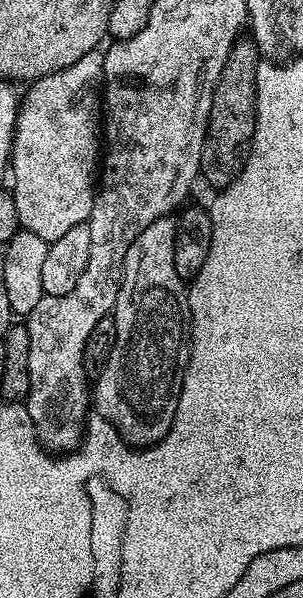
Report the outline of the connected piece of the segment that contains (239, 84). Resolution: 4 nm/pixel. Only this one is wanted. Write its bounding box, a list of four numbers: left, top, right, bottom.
[200,37,259,188]

